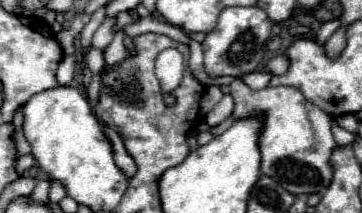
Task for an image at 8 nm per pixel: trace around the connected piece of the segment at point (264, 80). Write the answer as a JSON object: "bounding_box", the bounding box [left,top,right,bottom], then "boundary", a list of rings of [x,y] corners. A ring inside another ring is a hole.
{"bounding_box":[242,72,272,90],"boundary":[[[250,72],[250,74],[246,74],[242,80],[252,88],[252,90],[262,90],[262,88],[266,88],[266,84],[268,84],[268,80],[272,78],[272,74],[264,74],[264,72]]]}

